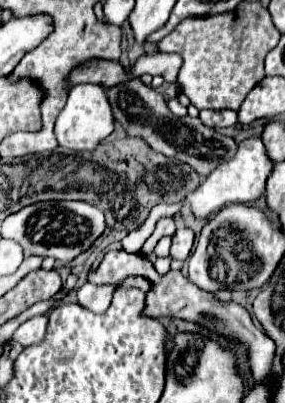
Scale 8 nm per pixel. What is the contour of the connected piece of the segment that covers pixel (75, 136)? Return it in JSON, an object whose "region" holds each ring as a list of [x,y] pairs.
{"region":[[[95,84],[73,86],[67,98],[67,104],[61,110],[57,124],[55,124],[59,146],[69,148],[73,152],[93,152],[111,132],[113,132],[113,112],[111,112],[111,106],[103,88]]]}

